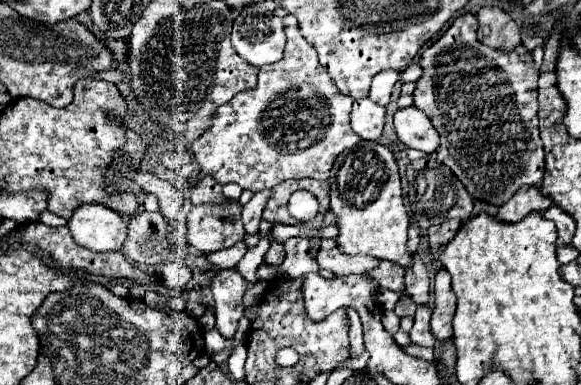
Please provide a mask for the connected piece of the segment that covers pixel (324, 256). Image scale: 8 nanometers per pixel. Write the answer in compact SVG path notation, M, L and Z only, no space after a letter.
M323 240L319 246L317 262L321 268L331 270L335 276L351 276L351 274L365 274L379 266L377 258L369 256L348 256L337 250L333 240Z

